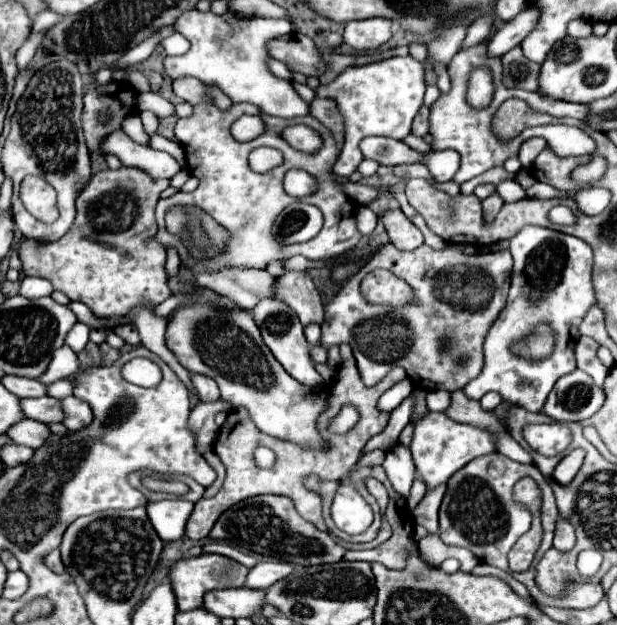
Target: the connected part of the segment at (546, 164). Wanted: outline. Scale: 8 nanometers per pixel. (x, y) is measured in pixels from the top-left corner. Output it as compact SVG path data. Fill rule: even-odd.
M548 146L537 156L534 163L534 176L540 182L547 183L561 191L575 193L579 185L571 179L571 171L581 165L579 157L559 159Z

